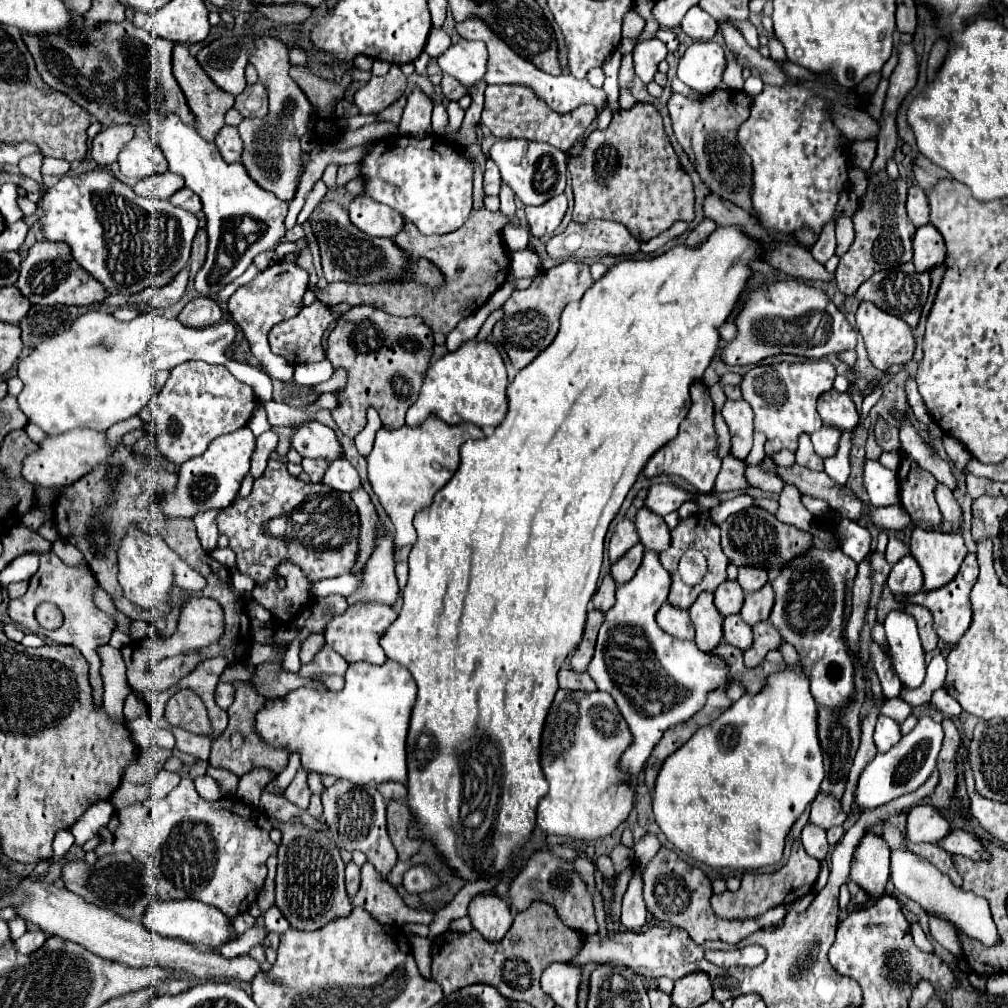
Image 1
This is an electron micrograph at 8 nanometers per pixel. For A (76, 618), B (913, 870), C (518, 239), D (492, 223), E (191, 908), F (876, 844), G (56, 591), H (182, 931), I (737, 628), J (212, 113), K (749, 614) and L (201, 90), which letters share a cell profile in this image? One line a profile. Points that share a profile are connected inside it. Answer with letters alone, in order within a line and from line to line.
A G
B
C
D
E H
F
I
J L
K

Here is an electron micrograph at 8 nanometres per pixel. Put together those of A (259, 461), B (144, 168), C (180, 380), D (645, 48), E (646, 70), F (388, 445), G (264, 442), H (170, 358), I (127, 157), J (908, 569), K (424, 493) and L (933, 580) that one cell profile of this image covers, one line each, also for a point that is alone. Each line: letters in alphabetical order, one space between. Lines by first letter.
A G
B I
C
D E
F K
H
J
L

